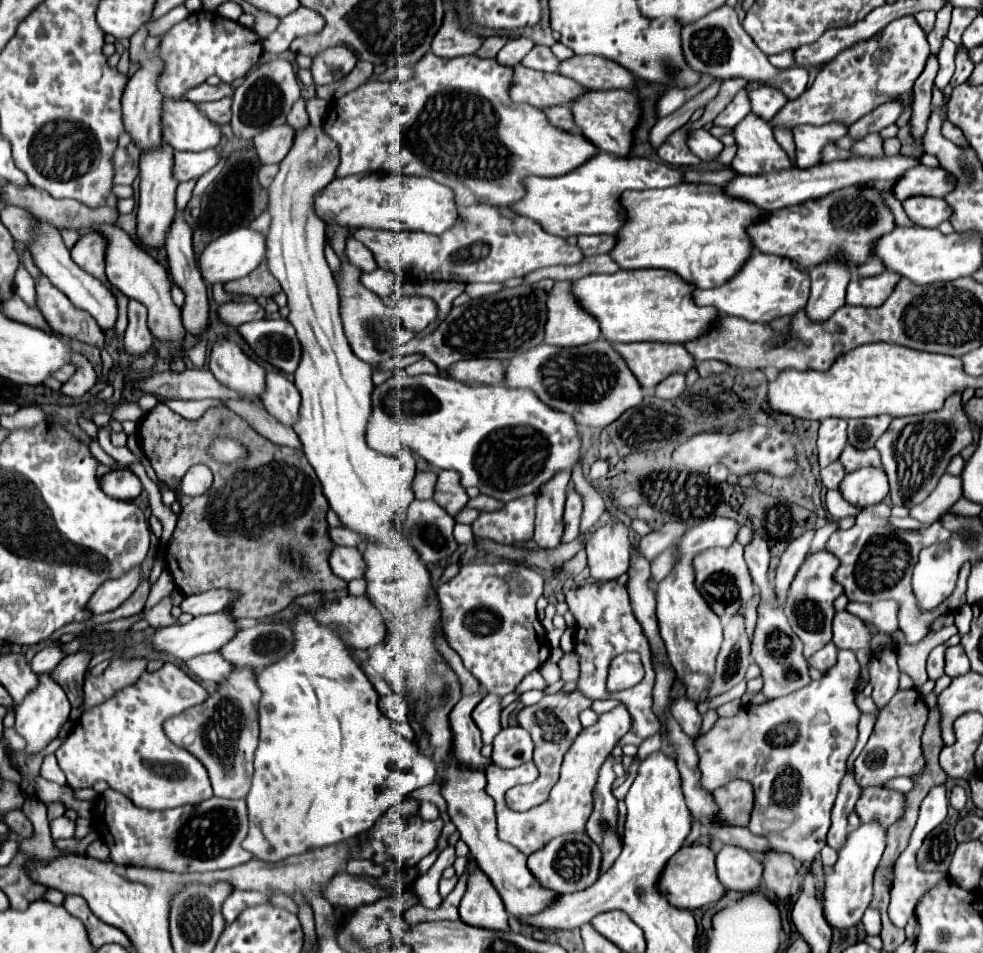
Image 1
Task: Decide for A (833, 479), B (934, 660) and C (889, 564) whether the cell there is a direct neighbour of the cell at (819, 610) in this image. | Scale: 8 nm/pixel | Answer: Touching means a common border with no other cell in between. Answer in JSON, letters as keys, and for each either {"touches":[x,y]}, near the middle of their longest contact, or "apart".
{"A":"apart","B":"apart","C":{"touches":[836,569]}}

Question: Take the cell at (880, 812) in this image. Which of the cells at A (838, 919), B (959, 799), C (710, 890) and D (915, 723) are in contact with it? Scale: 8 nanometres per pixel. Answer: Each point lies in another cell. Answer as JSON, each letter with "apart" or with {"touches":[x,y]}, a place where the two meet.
{"A":{"touches":[876,820]},"B":"apart","C":"apart","D":{"touches":[871,787]}}

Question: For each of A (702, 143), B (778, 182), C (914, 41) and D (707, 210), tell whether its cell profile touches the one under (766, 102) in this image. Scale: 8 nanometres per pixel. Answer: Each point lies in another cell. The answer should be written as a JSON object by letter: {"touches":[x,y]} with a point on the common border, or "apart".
{"A":"apart","B":"apart","C":{"touches":[779,110]},"D":"apart"}

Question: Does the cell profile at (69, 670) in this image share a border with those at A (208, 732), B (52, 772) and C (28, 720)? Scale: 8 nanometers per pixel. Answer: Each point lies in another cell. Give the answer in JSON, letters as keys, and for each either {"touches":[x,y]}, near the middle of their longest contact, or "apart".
{"A":"apart","B":"apart","C":{"touches":[62,689]}}

